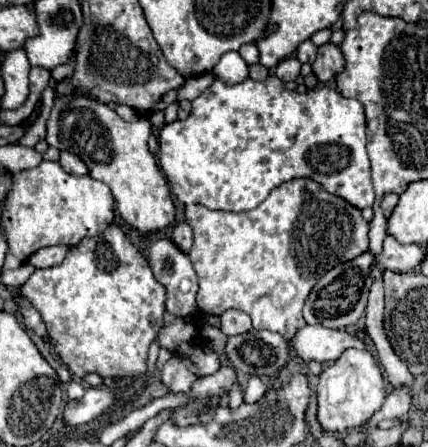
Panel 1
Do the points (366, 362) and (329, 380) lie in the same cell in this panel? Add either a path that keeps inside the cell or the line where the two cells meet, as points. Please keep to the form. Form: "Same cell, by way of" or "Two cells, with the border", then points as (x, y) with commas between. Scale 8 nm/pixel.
Same cell, by way of (332, 381)

